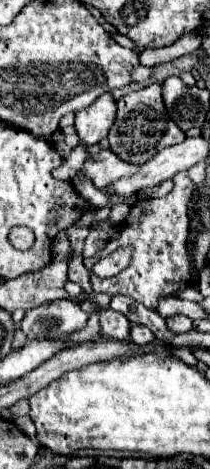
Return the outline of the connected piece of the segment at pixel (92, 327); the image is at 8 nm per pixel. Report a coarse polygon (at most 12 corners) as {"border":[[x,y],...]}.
{"border":[[99,311],[89,313],[87,327],[71,335],[71,343],[99,337]]}

